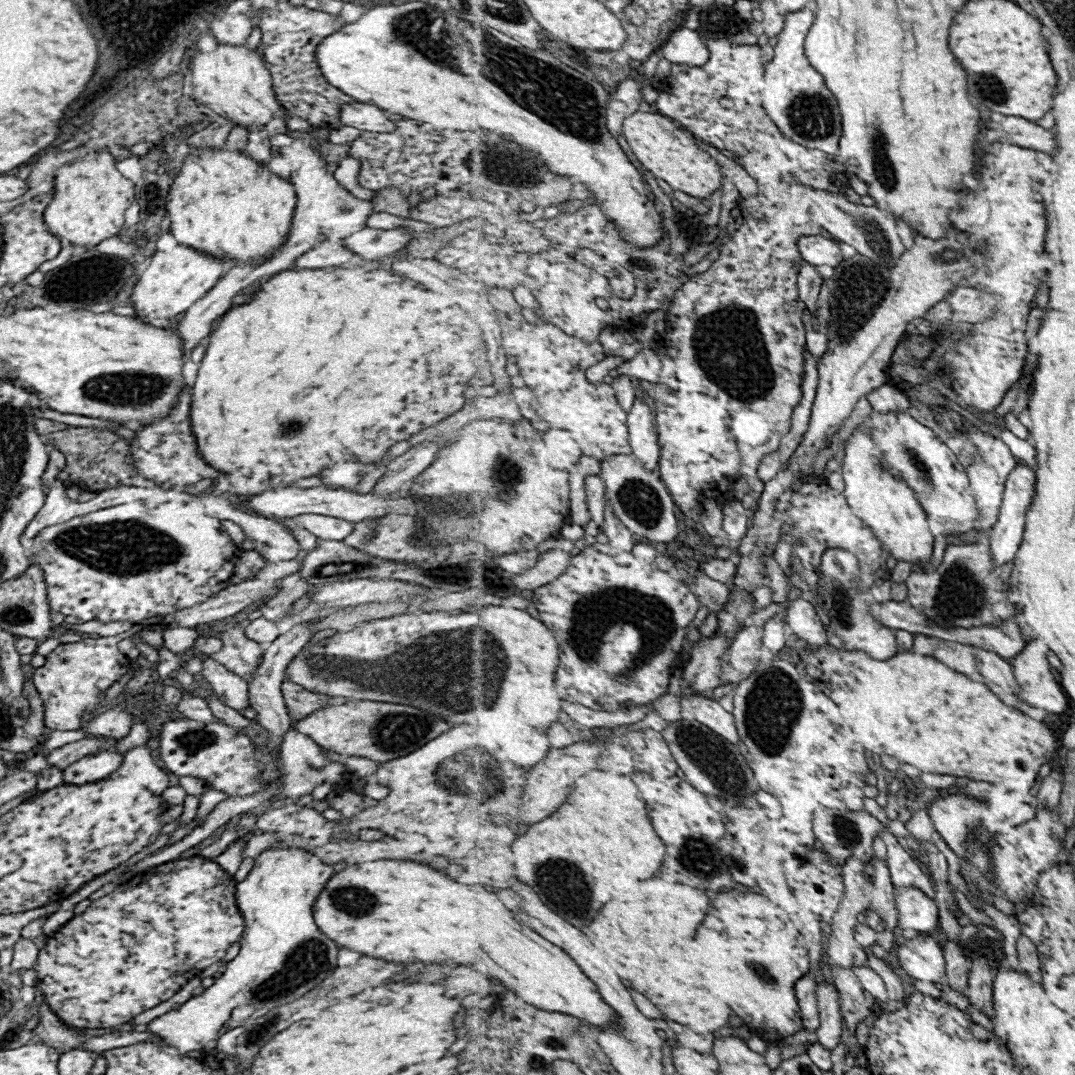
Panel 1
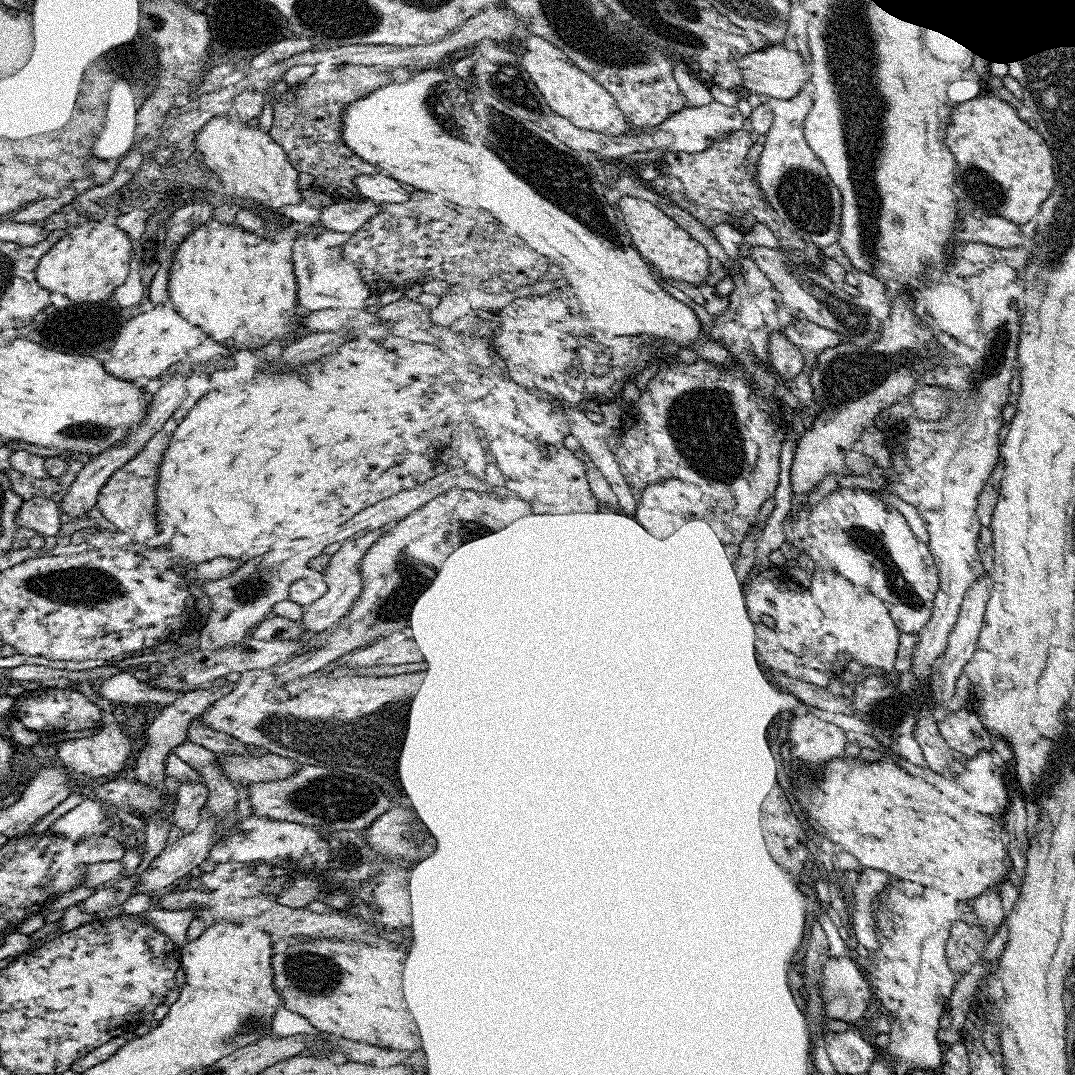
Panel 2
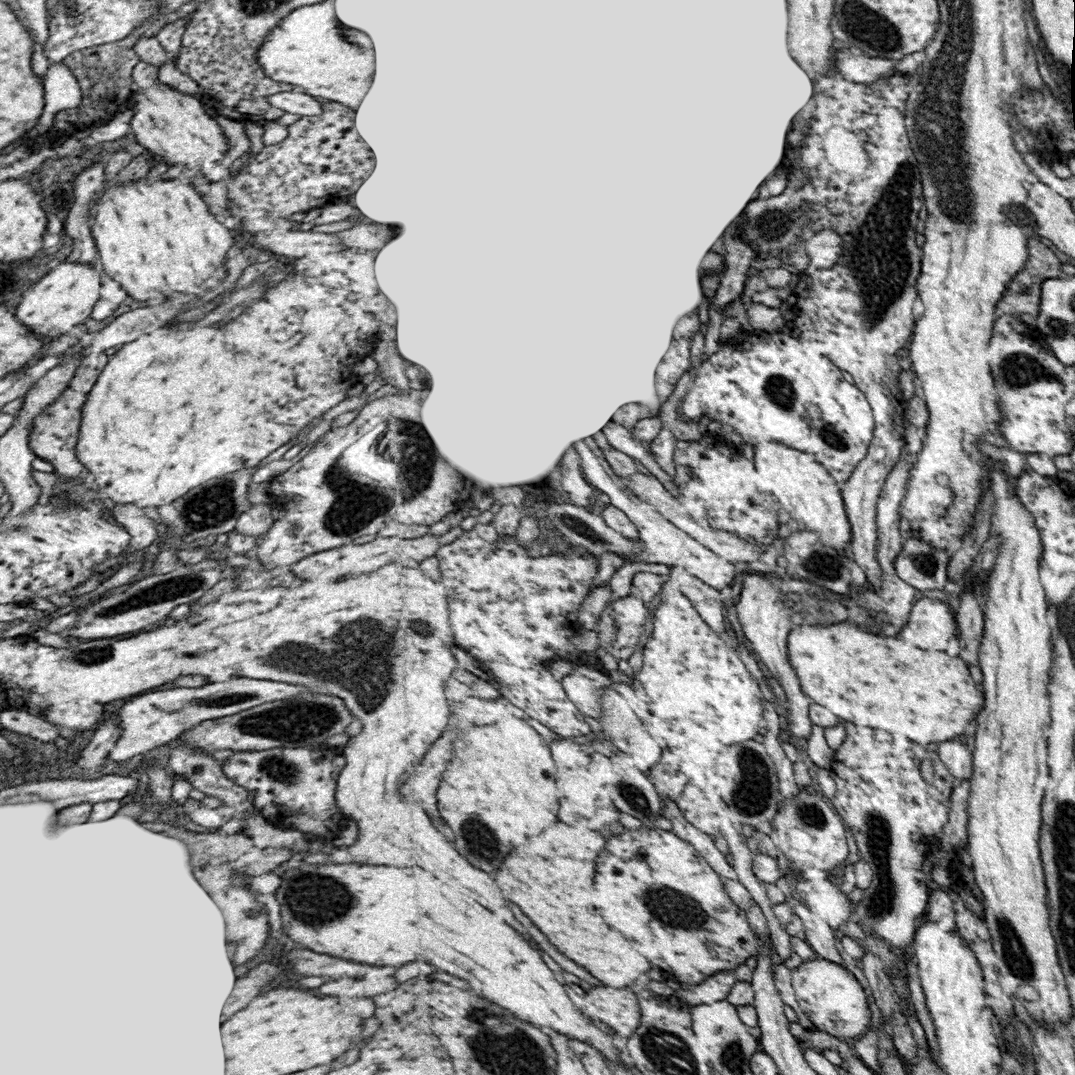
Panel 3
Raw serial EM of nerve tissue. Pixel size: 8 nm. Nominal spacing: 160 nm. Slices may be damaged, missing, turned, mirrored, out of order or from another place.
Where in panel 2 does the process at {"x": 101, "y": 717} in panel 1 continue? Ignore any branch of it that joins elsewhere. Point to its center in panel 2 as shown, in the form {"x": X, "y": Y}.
{"x": 50, "y": 786}

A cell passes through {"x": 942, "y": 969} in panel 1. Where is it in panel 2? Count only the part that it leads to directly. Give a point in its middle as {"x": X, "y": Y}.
{"x": 851, "y": 1055}

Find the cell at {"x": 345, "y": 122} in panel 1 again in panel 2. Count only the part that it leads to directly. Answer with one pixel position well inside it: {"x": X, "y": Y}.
{"x": 380, "y": 187}

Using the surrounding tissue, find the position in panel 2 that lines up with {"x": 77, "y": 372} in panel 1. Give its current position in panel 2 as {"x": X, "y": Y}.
{"x": 61, "y": 415}

